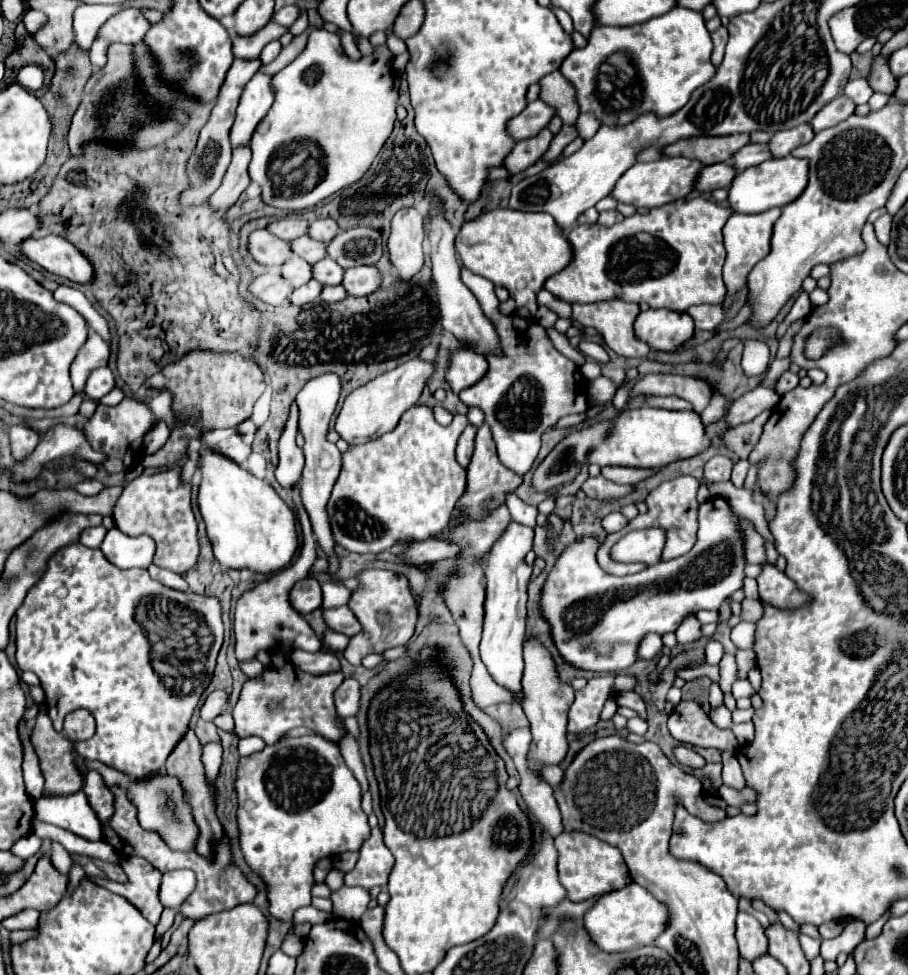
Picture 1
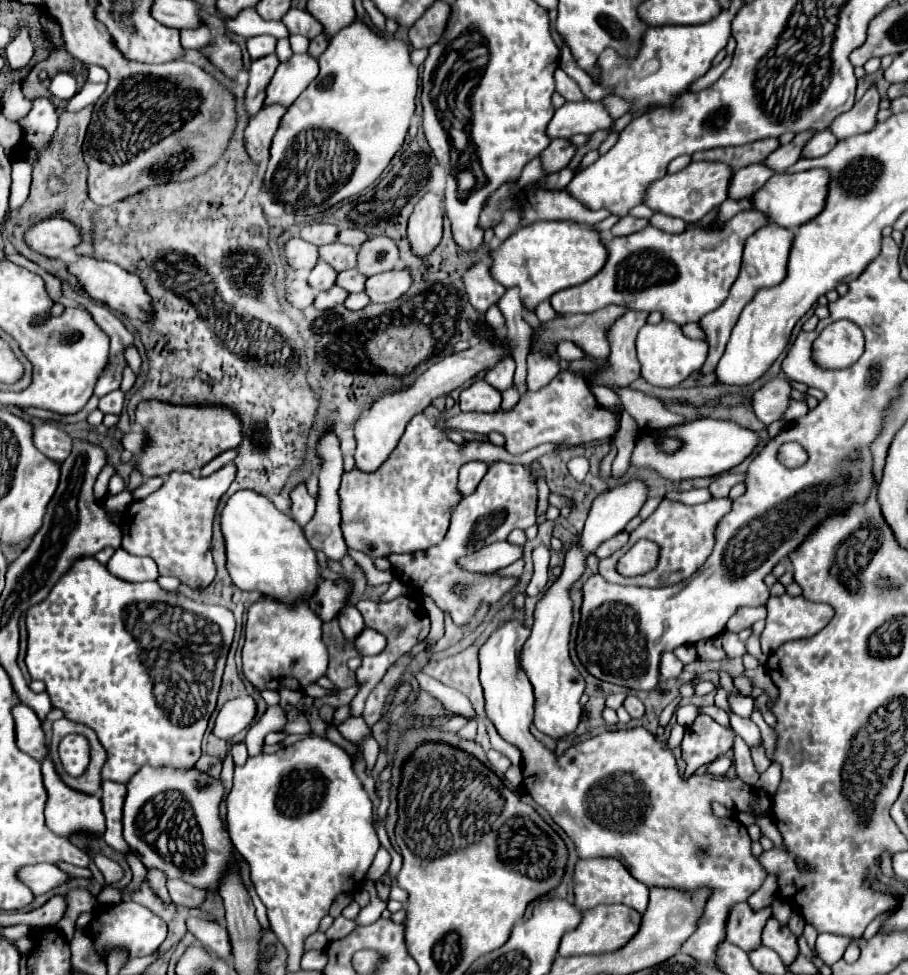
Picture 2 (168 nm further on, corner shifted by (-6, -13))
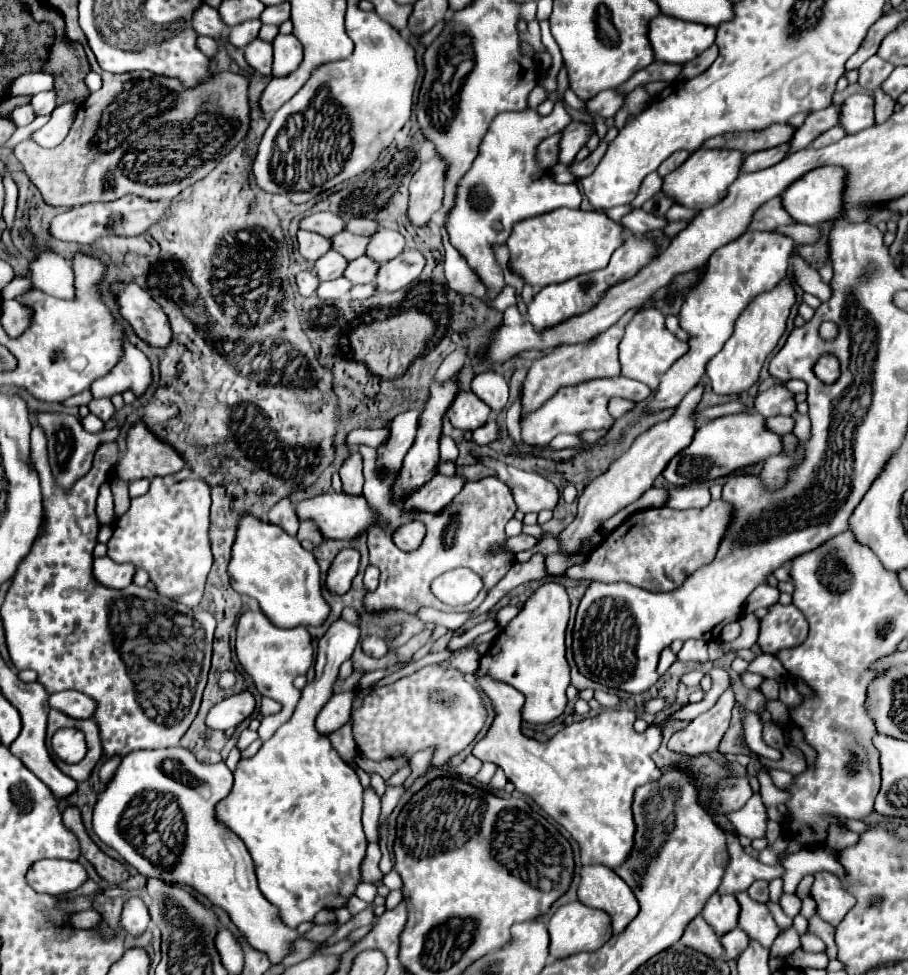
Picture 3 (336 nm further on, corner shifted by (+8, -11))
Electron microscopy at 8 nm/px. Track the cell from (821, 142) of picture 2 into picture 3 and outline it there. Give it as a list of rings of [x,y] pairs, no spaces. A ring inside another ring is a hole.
[[[835,126],[835,128],[823,132],[821,136],[817,136],[817,138],[811,142],[811,148],[823,148],[823,146],[829,146],[829,144],[841,140],[843,136],[845,136],[845,132],[843,132],[839,126]]]

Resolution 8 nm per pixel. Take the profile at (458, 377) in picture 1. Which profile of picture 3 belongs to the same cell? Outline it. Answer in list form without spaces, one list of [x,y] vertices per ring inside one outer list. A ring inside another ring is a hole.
[[[459,392],[447,410],[447,418],[459,430],[475,430],[487,422],[491,408],[473,392]]]

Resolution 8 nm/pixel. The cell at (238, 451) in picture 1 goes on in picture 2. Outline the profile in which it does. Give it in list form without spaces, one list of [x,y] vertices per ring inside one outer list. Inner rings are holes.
[[[227,464],[209,478],[197,478],[187,472],[171,472],[165,484],[145,500],[133,502],[121,516],[121,530],[123,530],[123,550],[135,556],[149,556],[157,562],[159,574],[175,576],[181,584],[189,588],[207,588],[215,578],[215,562],[211,556],[211,540],[213,540],[213,520],[219,506],[221,496],[227,492],[231,482],[235,480],[235,466]]]

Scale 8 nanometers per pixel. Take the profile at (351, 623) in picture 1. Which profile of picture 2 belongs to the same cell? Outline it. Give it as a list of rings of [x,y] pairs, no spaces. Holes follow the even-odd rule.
[[[365,628],[355,640],[355,648],[361,656],[375,656],[375,654],[383,652],[385,646],[387,646],[387,638],[371,628]]]

